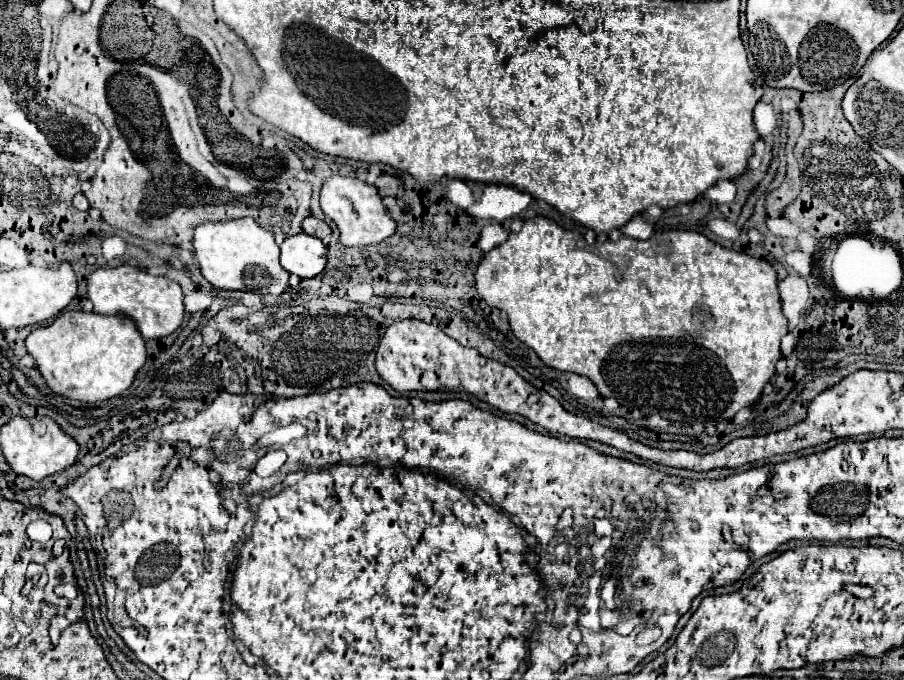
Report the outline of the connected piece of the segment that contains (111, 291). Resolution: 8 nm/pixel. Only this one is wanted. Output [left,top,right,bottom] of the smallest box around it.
[88,263,184,341]

